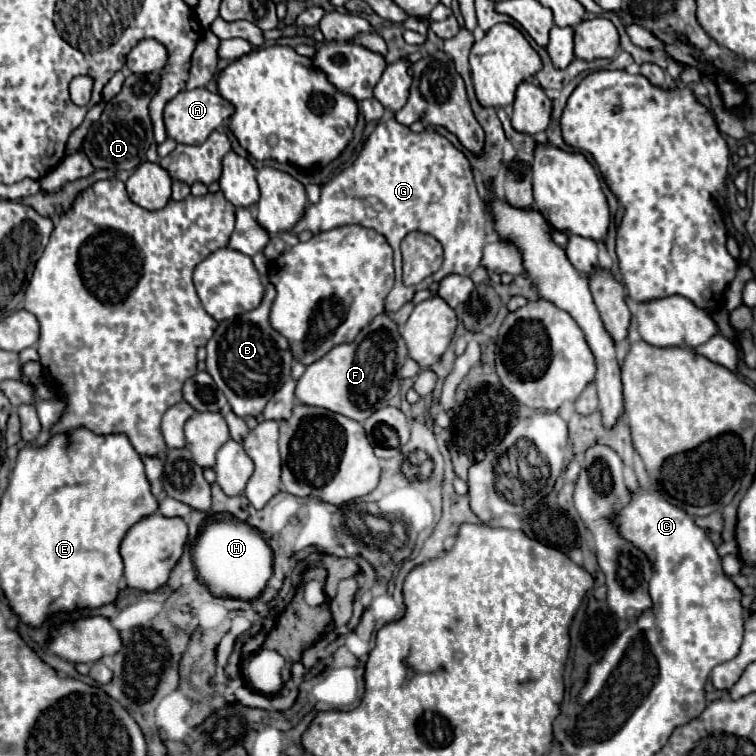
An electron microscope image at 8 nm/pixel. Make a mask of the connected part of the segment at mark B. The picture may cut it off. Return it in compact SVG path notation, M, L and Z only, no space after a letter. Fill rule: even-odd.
M273 284L265 286L265 296L255 310L243 312L233 320L223 320L207 342L207 372L213 376L217 388L227 396L233 412L241 418L257 416L273 392L289 378L293 354L285 336L269 324L269 310L275 298Z

